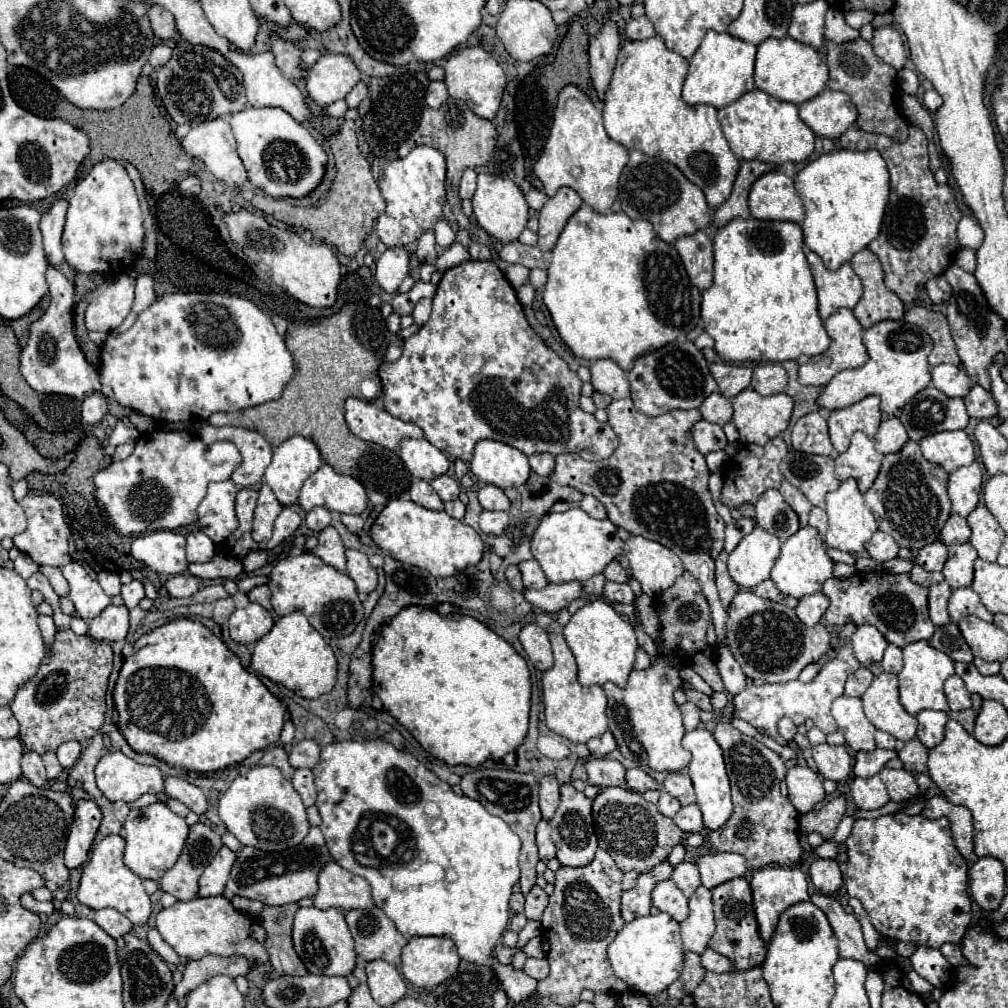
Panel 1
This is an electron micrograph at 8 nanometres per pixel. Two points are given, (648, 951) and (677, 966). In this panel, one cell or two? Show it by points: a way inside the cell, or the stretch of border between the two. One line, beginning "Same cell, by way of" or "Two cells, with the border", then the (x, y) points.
Same cell, by way of (661, 958)

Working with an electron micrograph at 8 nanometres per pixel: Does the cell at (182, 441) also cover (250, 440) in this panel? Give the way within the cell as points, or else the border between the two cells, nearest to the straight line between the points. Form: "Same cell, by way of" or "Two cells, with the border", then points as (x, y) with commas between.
Two cells, with the border (197, 433), (206, 444), (228, 441), (239, 449), (242, 461), (239, 467), (233, 471), (231, 478)

